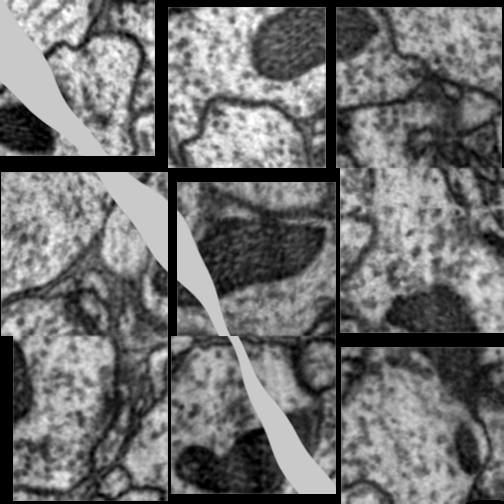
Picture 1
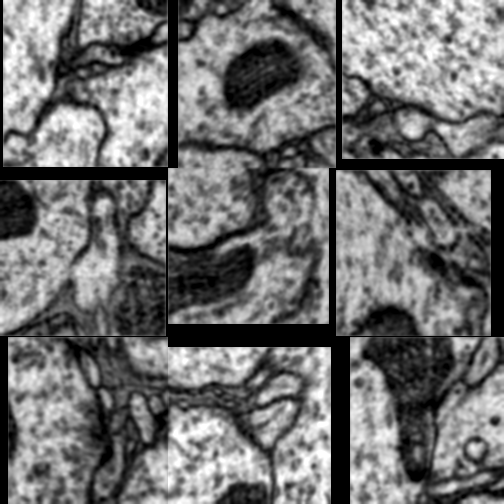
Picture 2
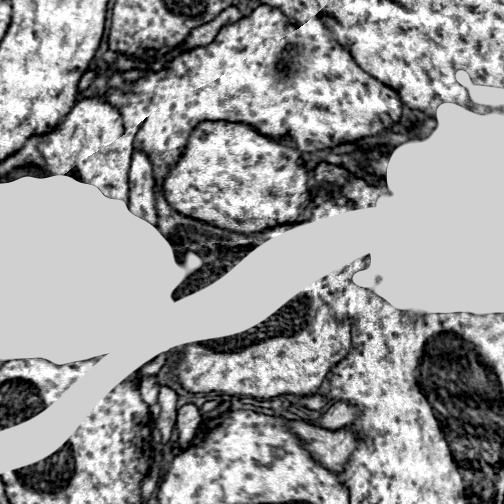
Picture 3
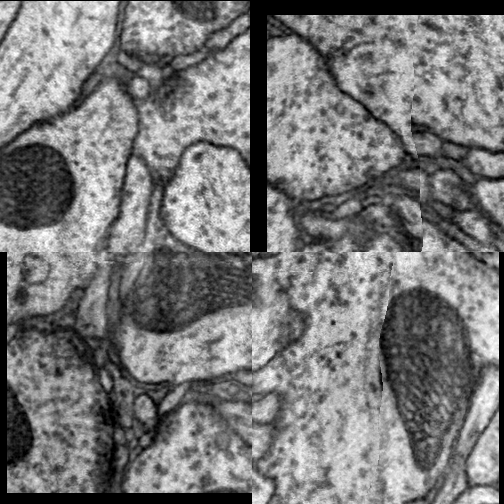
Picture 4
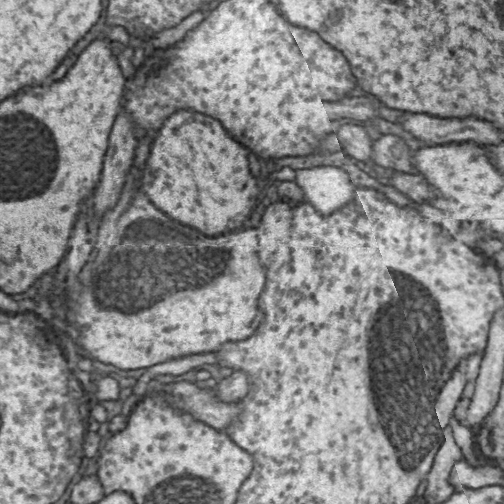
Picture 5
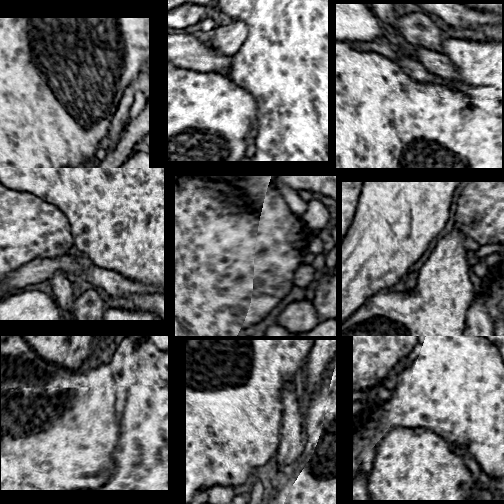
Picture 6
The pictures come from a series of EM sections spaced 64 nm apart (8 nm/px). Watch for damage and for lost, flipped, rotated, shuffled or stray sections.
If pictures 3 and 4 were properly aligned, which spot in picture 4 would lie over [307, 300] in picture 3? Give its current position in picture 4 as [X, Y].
[264, 281]

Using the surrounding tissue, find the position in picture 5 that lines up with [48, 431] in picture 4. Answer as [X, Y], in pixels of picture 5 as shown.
[17, 414]

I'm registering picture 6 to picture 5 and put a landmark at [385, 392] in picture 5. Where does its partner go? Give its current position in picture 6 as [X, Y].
[45, 60]

